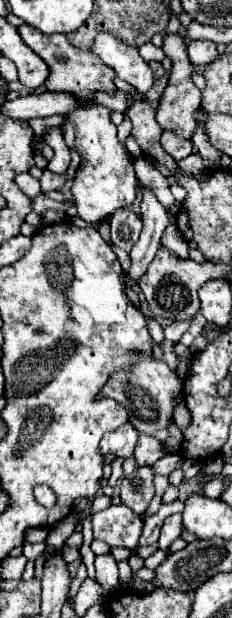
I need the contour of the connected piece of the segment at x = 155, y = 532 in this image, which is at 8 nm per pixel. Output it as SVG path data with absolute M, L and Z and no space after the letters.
M174 500L172 504L162 504L160 510L144 522L144 532L142 532L142 536L140 536L140 544L138 544L136 548L132 548L130 554L138 554L138 550L140 550L142 546L156 544L164 520L166 520L170 514L174 514L174 512L182 512L182 510L184 510L184 502L180 502L180 500Z

